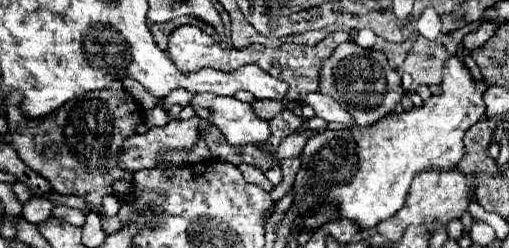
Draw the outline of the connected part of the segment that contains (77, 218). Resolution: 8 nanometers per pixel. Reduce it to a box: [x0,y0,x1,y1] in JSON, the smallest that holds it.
[53,205,85,227]

